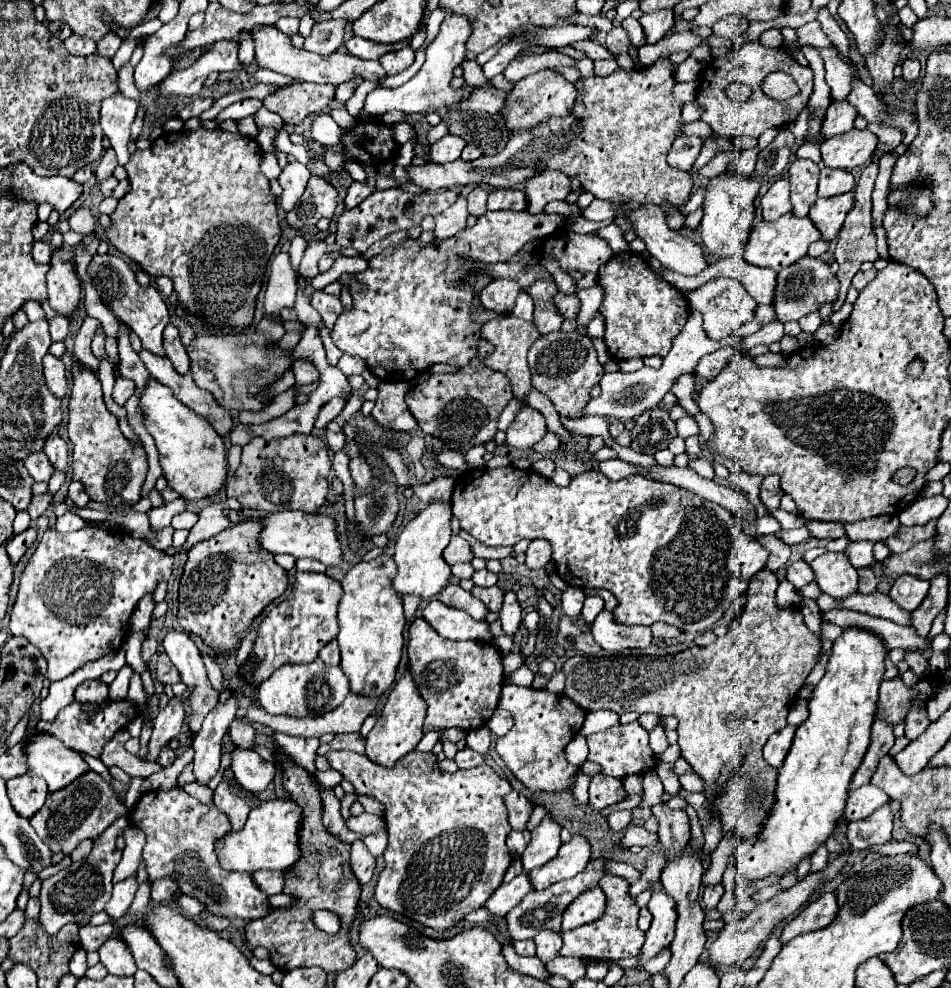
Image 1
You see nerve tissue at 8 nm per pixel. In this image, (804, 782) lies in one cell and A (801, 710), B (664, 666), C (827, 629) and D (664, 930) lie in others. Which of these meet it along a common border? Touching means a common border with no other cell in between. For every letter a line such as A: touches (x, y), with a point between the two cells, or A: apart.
A: touches (807, 716)
B: touches (768, 812)
C: touches (838, 636)
D: apart

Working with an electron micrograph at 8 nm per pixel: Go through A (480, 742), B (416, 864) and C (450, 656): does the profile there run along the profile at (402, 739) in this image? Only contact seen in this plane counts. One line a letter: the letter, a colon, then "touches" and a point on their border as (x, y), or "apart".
A: apart
B: touches (384, 766)
C: touches (421, 698)

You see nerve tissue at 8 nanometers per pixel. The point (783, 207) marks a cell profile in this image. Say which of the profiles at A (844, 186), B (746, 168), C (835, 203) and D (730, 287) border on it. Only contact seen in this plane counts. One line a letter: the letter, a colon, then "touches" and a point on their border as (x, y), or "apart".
A: apart
B: apart
C: apart
D: apart

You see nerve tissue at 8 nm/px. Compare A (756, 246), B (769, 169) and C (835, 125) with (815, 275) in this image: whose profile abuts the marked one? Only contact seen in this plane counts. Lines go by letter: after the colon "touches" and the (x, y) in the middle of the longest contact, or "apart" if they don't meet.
A: touches (792, 264)
B: apart
C: apart

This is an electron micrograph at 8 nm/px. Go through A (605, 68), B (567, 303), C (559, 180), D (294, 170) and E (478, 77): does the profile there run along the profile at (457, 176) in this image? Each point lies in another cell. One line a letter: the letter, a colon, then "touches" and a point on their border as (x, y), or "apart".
A: touches (605, 76)
B: apart
C: touches (548, 171)
D: apart
E: apart

